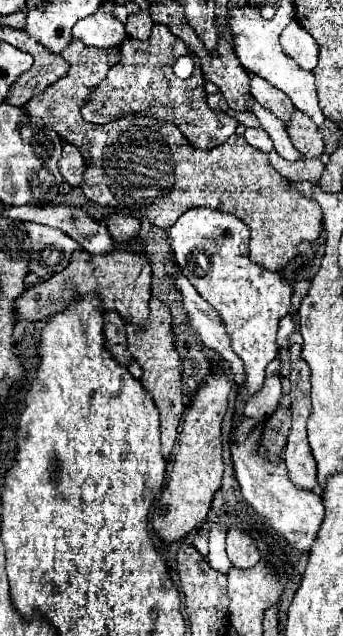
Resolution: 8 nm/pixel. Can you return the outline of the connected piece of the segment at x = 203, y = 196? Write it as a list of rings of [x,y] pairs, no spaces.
[[[71,40],[69,46],[61,52],[63,58],[71,62],[71,70],[65,78],[51,84],[45,92],[33,96],[25,110],[29,116],[41,118],[47,126],[59,132],[59,136],[81,148],[79,152],[85,158],[85,172],[83,172],[83,194],[101,204],[101,206],[113,206],[127,212],[135,212],[137,216],[145,216],[151,224],[159,228],[169,228],[177,218],[193,208],[193,206],[209,206],[221,212],[235,214],[239,220],[243,220],[251,228],[251,258],[255,264],[267,268],[267,270],[283,270],[299,252],[297,244],[303,240],[313,242],[321,230],[321,206],[315,200],[309,200],[301,196],[299,190],[295,190],[289,180],[285,180],[269,162],[267,154],[249,146],[243,136],[229,136],[227,142],[213,150],[197,150],[193,148],[185,136],[177,130],[175,124],[167,124],[157,120],[149,112],[139,112],[131,116],[123,116],[117,122],[107,124],[89,124],[81,118],[81,106],[87,101],[91,92],[106,78],[113,64],[119,62],[121,54],[119,48],[95,48],[81,44],[81,40]]]

